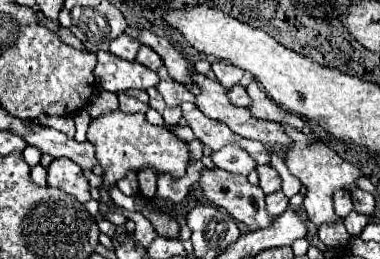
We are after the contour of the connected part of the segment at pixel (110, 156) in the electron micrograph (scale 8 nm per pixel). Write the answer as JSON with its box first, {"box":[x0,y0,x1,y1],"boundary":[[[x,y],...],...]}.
{"box":[88,110,190,216],"boundary":[[[114,110],[92,120],[88,128],[88,140],[96,146],[96,160],[104,168],[104,174],[102,174],[104,188],[98,188],[102,216],[110,214],[110,204],[112,204],[112,200],[108,200],[108,184],[116,184],[128,172],[132,170],[138,172],[142,168],[152,168],[156,176],[170,174],[172,178],[182,178],[190,162],[188,144],[176,138],[166,126],[150,124],[142,112],[124,114],[120,110]]]}

